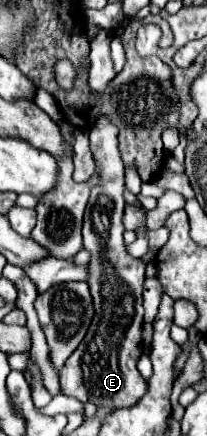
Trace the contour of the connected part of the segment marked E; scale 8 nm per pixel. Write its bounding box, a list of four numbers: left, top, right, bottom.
[61,115,147,407]

